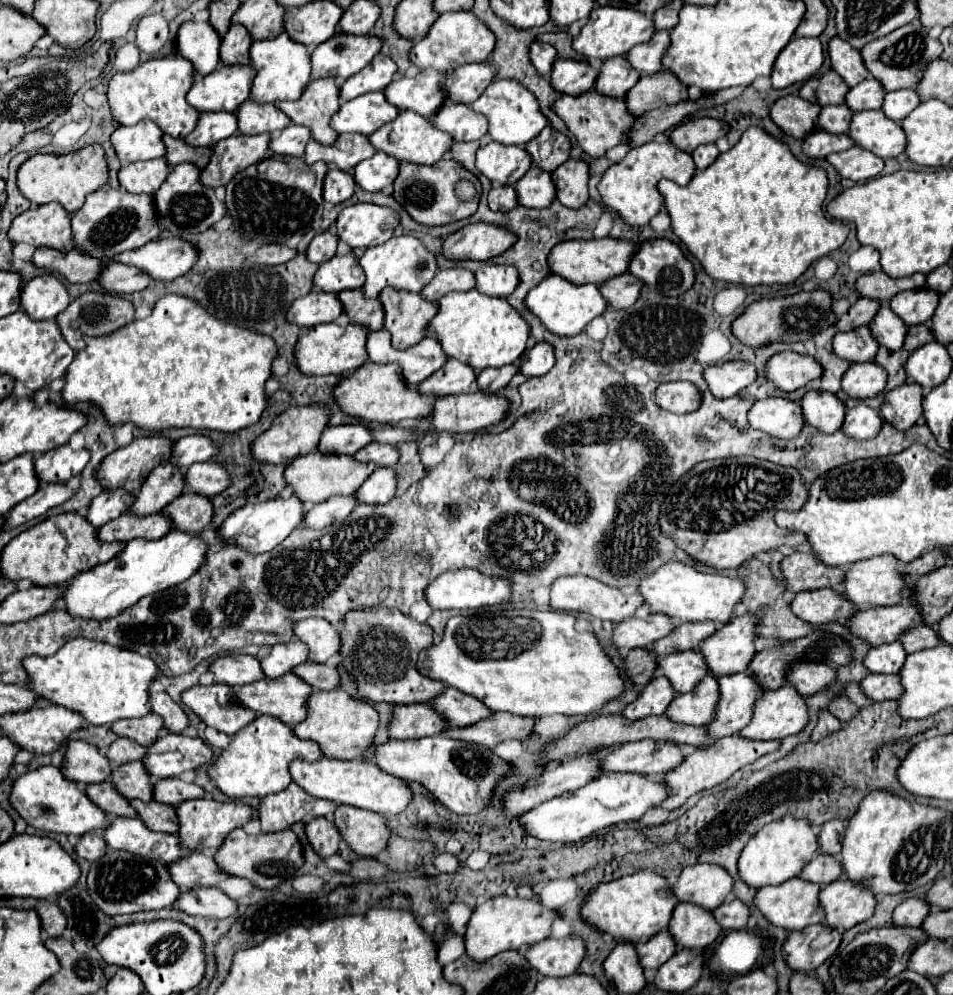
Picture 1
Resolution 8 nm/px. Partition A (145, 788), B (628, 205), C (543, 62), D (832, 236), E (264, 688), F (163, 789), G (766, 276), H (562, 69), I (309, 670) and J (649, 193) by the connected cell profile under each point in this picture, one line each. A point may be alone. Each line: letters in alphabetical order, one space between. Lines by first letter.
A
B J
C
D G
E
F
H
I

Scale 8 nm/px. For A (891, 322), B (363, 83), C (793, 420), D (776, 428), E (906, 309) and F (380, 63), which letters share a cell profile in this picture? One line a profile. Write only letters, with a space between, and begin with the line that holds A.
A
B F
C D
E

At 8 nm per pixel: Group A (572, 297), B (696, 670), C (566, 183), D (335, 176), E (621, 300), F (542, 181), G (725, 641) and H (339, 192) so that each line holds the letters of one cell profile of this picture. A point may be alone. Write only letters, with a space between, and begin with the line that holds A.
A
B
C
D H
E
F
G

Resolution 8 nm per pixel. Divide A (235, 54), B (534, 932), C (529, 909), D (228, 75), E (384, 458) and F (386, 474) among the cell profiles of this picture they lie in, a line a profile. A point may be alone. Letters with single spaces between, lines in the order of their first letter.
A
B C
D
E
F

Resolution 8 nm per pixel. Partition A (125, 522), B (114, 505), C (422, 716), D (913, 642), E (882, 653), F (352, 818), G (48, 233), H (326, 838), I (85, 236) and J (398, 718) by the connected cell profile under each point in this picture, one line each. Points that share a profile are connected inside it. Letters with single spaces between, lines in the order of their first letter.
A
B
C J
D
E
F
G
H
I

